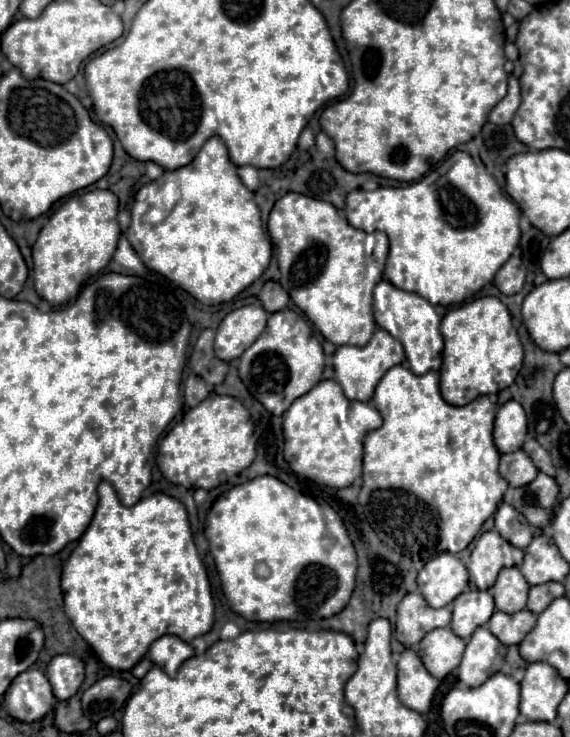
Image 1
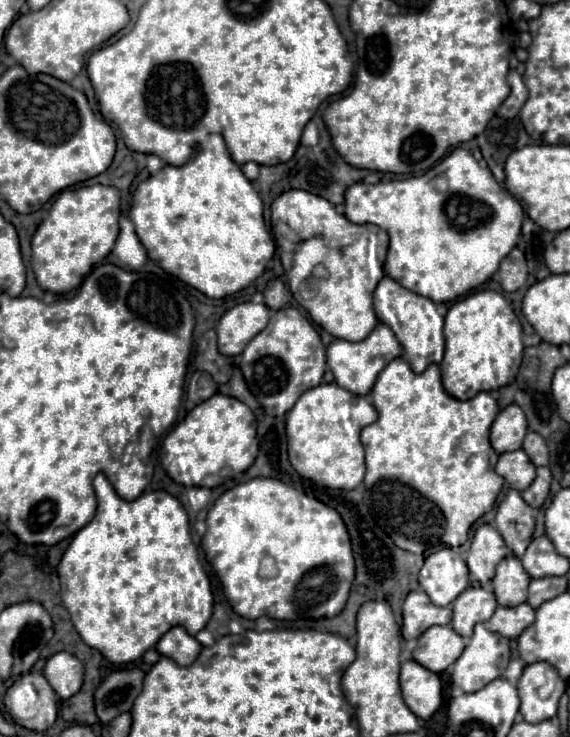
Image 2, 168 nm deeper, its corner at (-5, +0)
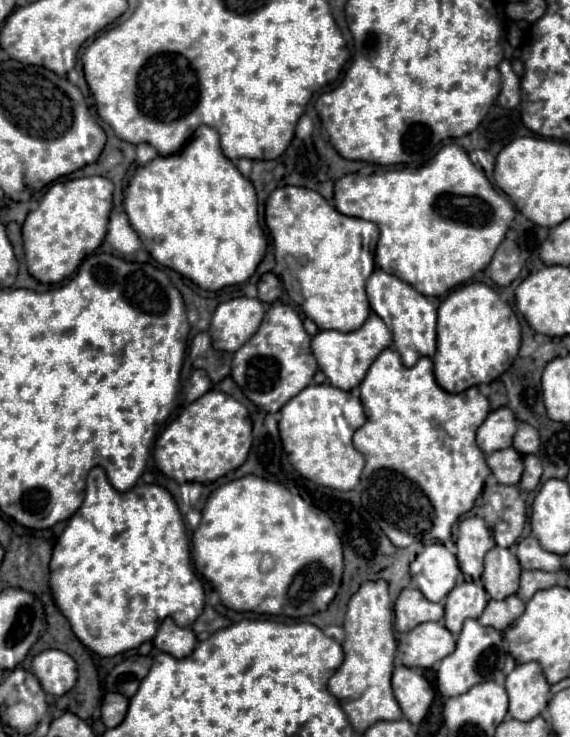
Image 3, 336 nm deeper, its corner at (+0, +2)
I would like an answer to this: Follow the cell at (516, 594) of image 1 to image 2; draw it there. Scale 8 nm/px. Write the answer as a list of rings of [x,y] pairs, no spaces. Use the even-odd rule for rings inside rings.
[[[507,556],[497,564],[493,576],[493,592],[497,596],[499,606],[517,606],[527,600],[529,574],[523,570],[519,558]]]

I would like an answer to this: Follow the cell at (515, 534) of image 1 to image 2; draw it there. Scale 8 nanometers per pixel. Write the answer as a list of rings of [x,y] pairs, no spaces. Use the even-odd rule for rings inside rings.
[[[509,490],[495,509],[496,514],[492,526],[499,530],[511,554],[521,558],[535,530],[533,508],[525,504],[525,500],[521,498],[521,492]]]

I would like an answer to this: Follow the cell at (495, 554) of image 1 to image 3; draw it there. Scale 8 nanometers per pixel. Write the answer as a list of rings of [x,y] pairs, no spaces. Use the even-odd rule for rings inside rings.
[[[474,516],[474,518],[464,518],[460,522],[458,540],[456,540],[458,548],[456,558],[464,574],[478,580],[484,570],[484,556],[494,546],[496,542],[492,538],[492,532],[488,530],[488,524],[482,518]]]

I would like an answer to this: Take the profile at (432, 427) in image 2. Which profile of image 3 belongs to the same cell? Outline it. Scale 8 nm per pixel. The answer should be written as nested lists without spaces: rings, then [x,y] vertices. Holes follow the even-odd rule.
[[[392,348],[384,350],[370,366],[360,384],[360,398],[366,410],[366,424],[354,432],[352,442],[366,458],[360,478],[362,506],[394,546],[450,540],[452,526],[474,506],[490,476],[486,456],[476,446],[476,430],[490,412],[488,398],[480,394],[477,386],[464,390],[464,394],[448,394],[436,384],[430,358],[420,358],[416,366],[406,368],[400,354]]]

